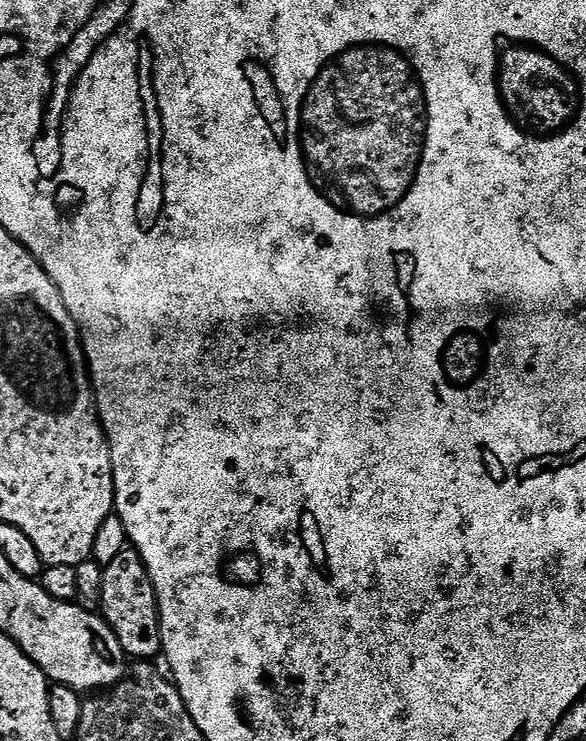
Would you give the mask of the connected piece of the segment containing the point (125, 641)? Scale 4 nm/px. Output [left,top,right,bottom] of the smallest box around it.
[98,548,161,662]

